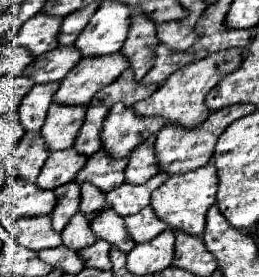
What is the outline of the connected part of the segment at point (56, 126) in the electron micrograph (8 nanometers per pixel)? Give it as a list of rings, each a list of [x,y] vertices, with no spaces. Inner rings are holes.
[[[58,103],[50,105],[44,127],[40,129],[48,153],[64,151],[74,145],[80,123],[84,121],[84,113],[86,107],[60,107]]]

